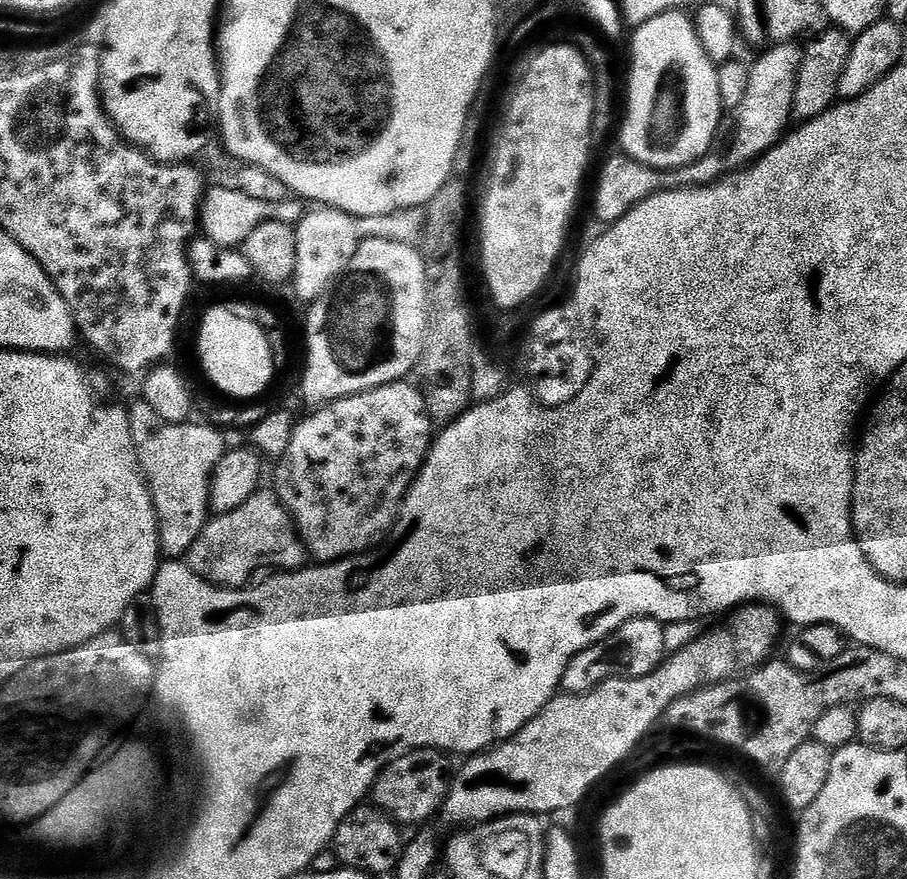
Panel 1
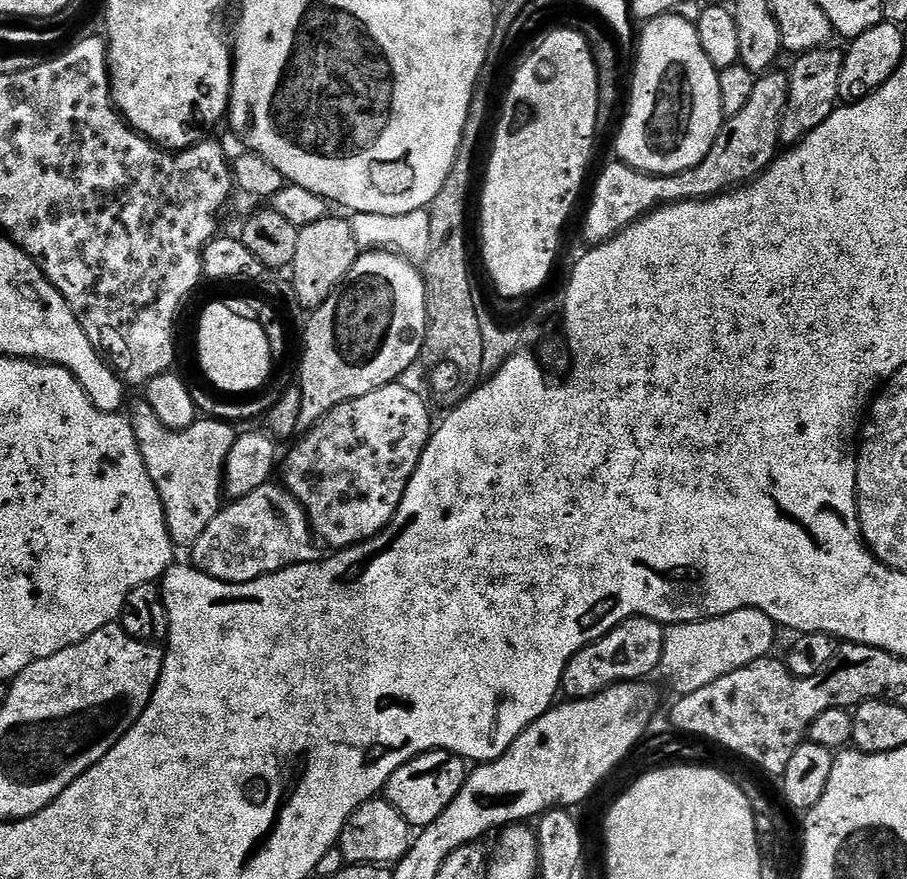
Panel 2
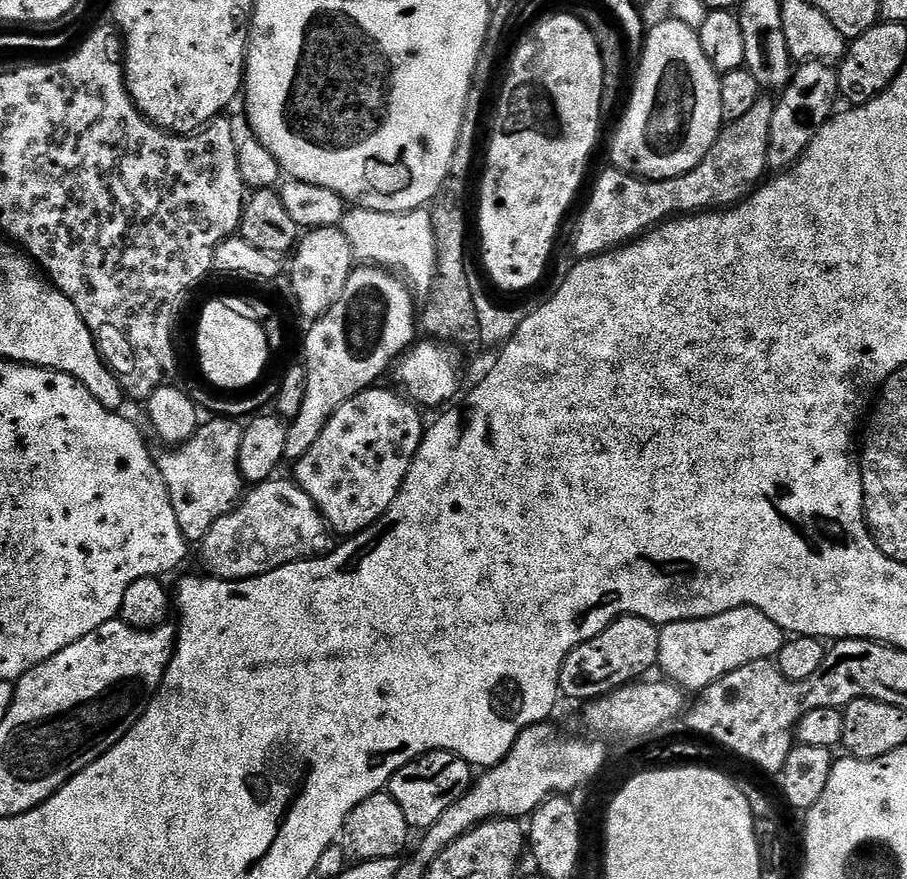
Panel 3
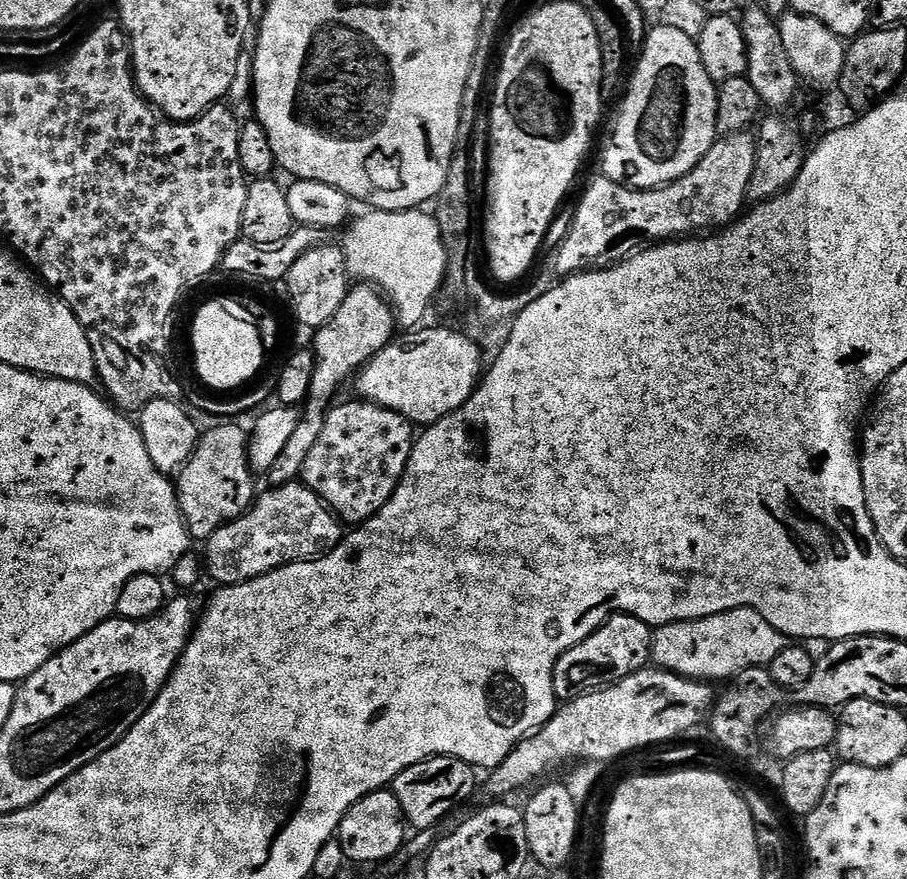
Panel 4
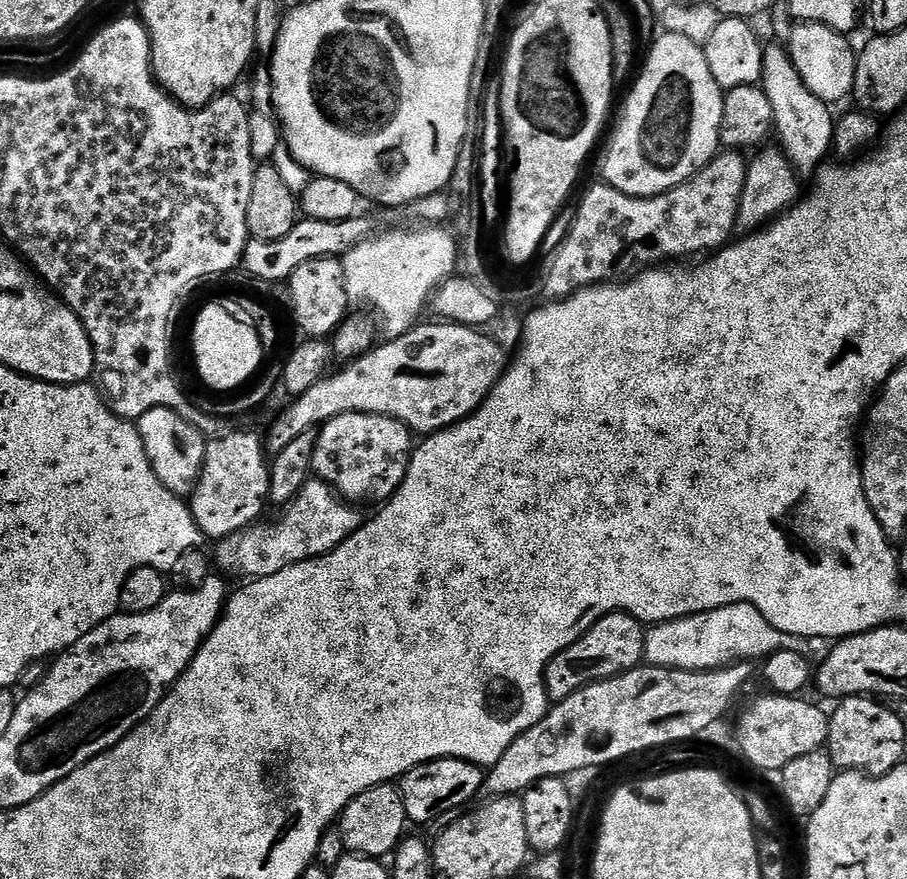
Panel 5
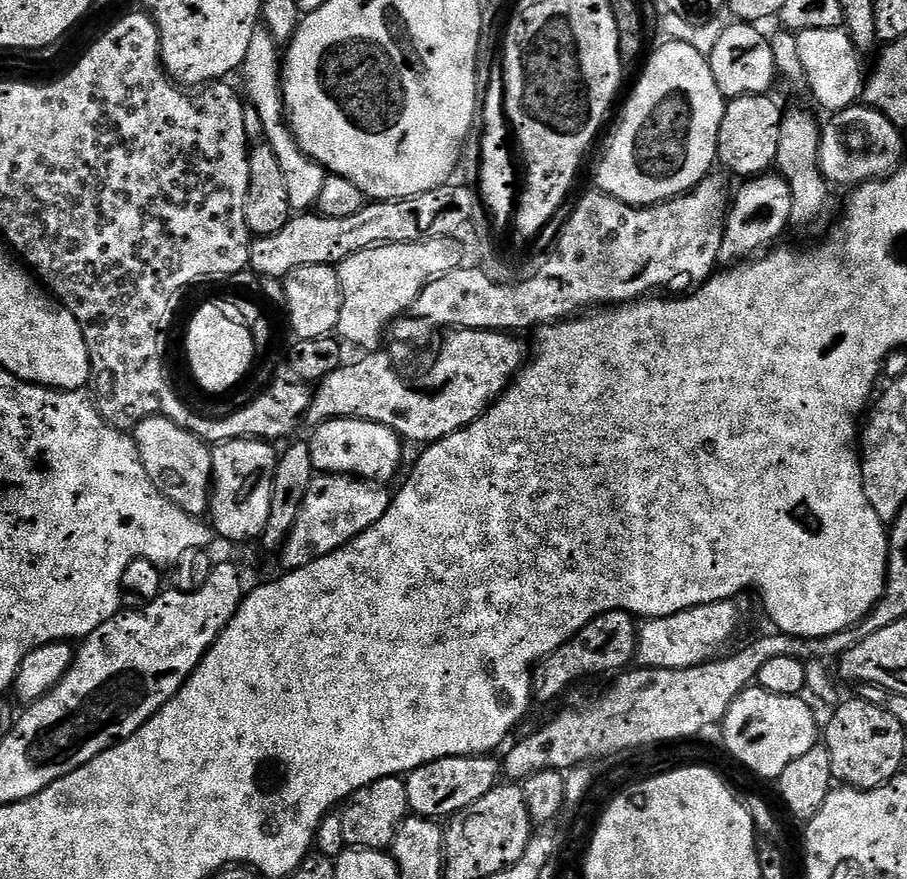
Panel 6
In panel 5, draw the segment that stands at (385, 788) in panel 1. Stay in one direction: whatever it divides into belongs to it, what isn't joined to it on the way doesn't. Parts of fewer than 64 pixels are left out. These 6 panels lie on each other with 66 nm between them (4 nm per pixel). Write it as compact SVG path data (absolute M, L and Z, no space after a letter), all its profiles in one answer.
M454 758L431 760L414 766L398 781L409 821L413 825L427 826L450 810L463 809L471 805L473 803L471 800L480 796L480 788L484 784L485 775L485 769L481 765L471 764L469 760L455 760Z

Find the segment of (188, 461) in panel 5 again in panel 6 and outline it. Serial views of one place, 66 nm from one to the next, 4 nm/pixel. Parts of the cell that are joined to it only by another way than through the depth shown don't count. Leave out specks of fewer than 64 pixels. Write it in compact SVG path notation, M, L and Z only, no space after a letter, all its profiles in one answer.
M164 416L146 417L138 422L134 429L136 449L140 455L142 466L146 466L146 474L150 474L150 482L170 502L174 502L189 516L203 517L208 511L208 498L212 486L212 453L209 445L186 428L180 428Z

